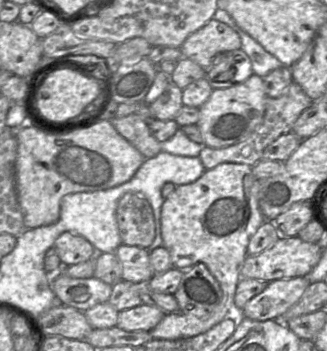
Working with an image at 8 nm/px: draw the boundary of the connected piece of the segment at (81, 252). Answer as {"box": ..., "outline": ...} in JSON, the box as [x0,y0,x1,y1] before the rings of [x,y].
{"box":[54,232,97,267],"outline":[[[64,232],[55,241],[54,248],[62,267],[69,267],[88,261],[97,252],[92,244],[80,235]]]}

